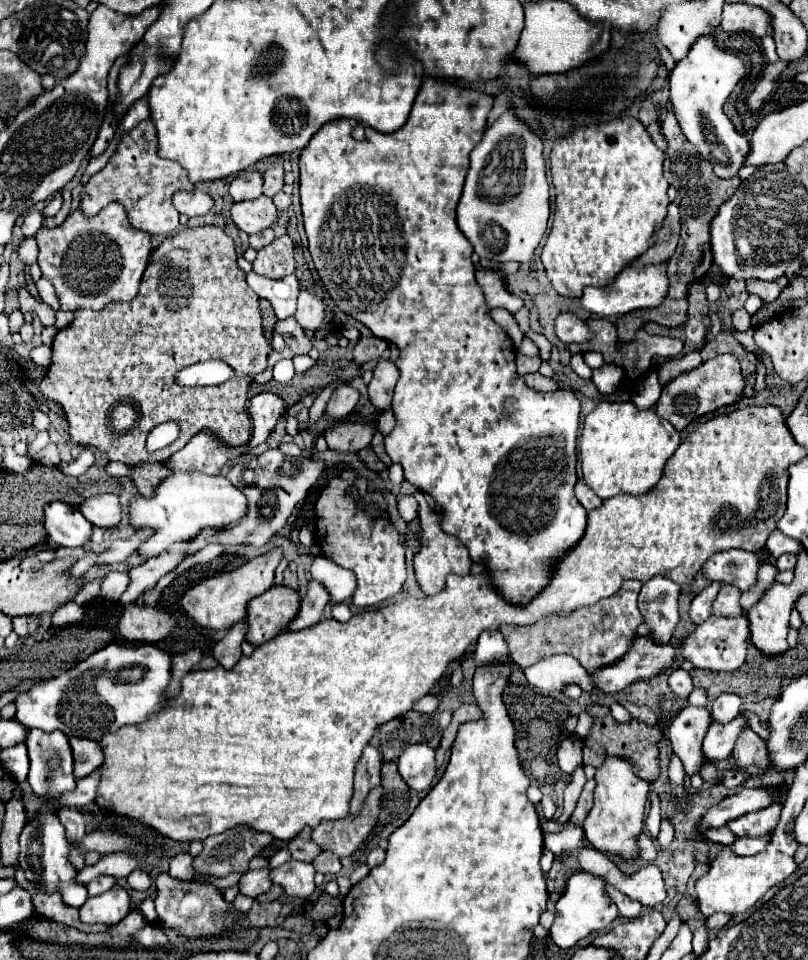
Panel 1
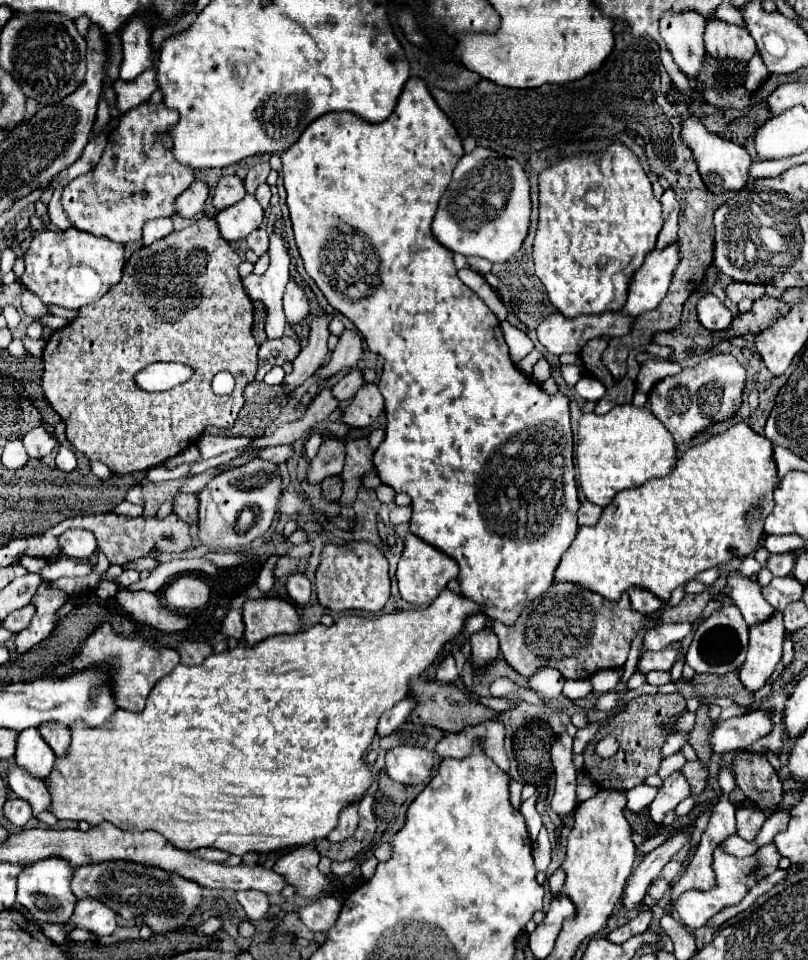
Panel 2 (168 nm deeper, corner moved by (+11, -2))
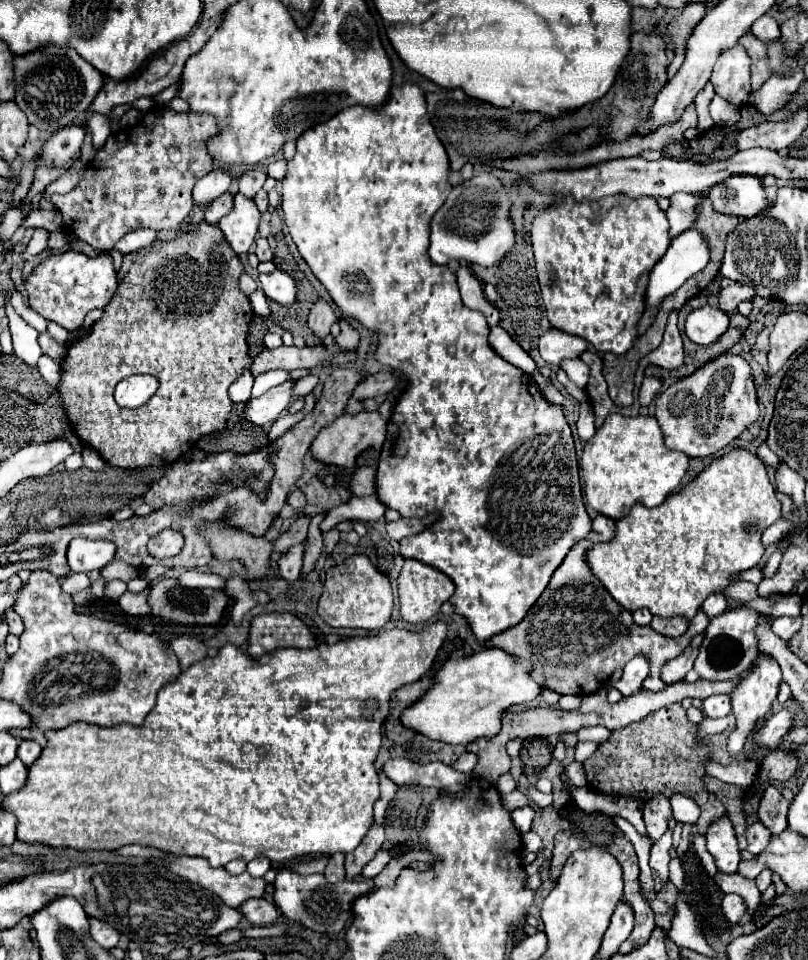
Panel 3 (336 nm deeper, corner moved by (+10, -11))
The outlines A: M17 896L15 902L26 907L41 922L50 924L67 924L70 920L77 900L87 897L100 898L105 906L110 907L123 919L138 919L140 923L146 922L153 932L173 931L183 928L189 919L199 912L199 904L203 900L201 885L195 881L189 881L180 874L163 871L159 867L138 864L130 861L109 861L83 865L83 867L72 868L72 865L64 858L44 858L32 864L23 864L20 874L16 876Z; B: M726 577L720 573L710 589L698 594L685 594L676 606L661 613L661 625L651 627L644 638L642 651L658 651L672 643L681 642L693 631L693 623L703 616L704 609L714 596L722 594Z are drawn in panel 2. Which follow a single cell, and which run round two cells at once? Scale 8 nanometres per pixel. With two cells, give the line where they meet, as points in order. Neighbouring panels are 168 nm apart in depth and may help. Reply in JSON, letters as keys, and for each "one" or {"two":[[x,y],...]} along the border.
{"A":{"two":[[74,868],[70,889],[77,899]]},"B":{"two":[[663,623],[688,620],[692,624]]}}

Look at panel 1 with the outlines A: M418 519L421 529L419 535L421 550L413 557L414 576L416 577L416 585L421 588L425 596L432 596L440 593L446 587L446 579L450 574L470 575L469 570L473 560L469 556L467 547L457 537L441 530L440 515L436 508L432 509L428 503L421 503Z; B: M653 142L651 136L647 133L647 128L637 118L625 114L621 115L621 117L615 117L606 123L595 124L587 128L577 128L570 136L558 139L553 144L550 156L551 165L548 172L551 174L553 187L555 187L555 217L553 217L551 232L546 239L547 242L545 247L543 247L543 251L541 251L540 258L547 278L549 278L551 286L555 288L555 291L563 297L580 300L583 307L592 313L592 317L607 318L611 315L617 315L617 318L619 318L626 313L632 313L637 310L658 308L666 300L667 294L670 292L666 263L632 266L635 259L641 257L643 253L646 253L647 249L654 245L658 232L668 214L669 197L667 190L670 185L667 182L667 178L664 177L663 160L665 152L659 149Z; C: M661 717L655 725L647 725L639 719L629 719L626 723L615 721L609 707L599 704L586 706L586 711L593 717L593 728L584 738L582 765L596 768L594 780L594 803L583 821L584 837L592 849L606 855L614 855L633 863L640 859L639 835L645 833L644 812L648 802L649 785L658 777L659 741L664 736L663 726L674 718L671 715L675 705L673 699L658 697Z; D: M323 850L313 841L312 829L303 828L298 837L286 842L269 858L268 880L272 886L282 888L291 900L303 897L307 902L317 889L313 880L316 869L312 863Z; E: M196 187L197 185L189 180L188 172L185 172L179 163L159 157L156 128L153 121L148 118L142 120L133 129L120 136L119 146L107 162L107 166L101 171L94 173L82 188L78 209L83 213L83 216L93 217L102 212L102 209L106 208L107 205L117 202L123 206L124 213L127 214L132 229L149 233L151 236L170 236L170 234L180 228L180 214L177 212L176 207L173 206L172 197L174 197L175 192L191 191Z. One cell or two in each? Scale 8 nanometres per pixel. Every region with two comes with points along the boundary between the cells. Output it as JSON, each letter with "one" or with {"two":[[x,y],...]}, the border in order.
{"A":"one","B":{"two":[[631,266],[625,266],[615,278],[604,286],[588,285],[582,291],[580,299]]},"C":{"two":[[596,768],[608,756],[616,756],[628,760],[634,772],[650,783]]},"D":{"two":[[311,864],[304,860],[292,859],[270,868]]},"E":"one"}

